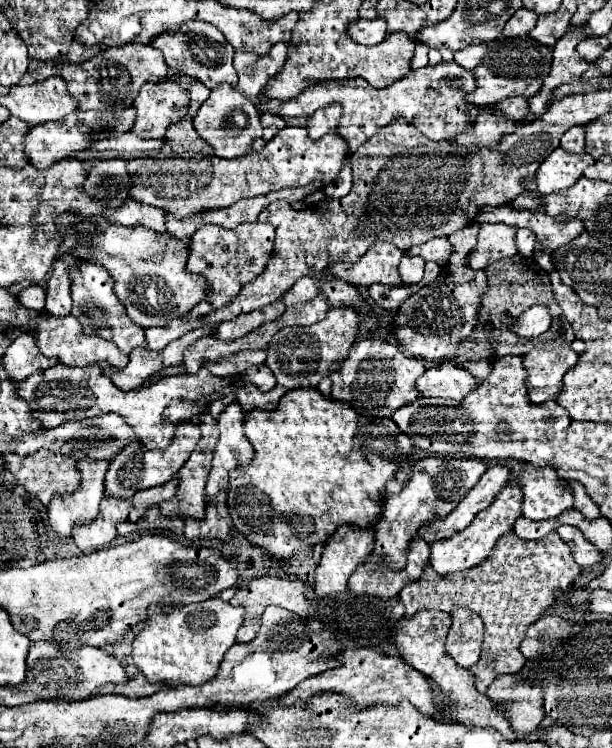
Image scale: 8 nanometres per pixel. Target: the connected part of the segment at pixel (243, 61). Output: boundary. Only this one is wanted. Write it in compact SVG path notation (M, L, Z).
M285 43L273 45L273 51L261 57L255 57L255 53L237 51L233 61L239 75L237 89L243 91L247 97L255 99L261 93L261 89L267 85L267 81L281 71L281 65L285 65L285 57L287 57Z

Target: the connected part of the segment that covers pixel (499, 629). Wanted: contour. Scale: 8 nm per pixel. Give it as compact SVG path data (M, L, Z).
M511 531L499 537L493 553L485 557L481 565L445 577L437 577L428 565L418 581L401 589L399 597L405 603L407 615L415 615L421 609L451 611L453 605L459 605L473 609L483 619L483 653L469 671L475 675L477 691L485 693L497 675L517 673L523 667L525 659L519 651L519 643L523 641L527 627L555 603L555 591L571 587L579 573L581 567L573 561L569 545L561 541L557 531L535 541L523 541Z

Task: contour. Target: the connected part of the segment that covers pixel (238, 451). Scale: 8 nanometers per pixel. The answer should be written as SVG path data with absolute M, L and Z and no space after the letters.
M237 401L229 403L217 417L217 423L219 423L219 441L217 441L217 447L213 451L213 467L211 467L211 473L209 473L209 481L207 481L207 497L217 497L219 491L223 491L227 485L229 485L229 469L235 469L239 465L247 465L251 463L253 459L253 449L251 449L251 443L247 441L247 437L243 435L243 409Z

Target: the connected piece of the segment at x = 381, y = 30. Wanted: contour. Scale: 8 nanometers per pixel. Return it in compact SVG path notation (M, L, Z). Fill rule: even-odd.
M377 17L373 21L361 19L357 23L351 23L349 35L355 43L361 45L377 45L387 37L387 21L383 17Z

